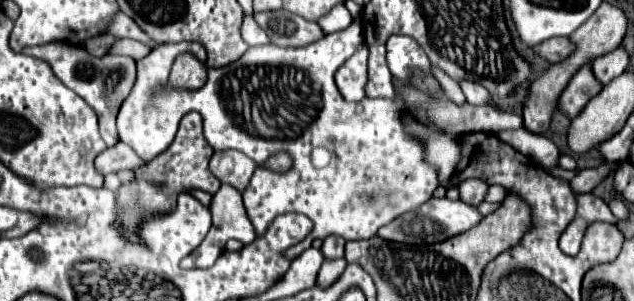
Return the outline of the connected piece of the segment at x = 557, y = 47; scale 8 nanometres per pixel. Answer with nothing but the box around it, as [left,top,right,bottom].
[535,37,577,63]

